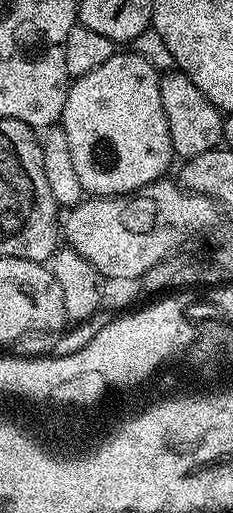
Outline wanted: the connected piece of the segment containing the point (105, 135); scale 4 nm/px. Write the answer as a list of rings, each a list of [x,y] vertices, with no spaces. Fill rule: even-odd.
[[[117,52],[106,60],[106,64],[94,68],[94,72],[86,72],[86,76],[75,79],[69,85],[62,125],[66,132],[66,140],[70,140],[70,157],[74,159],[74,168],[78,171],[78,180],[82,184],[85,195],[110,198],[118,194],[132,194],[135,190],[141,190],[146,184],[161,181],[168,170],[168,165],[174,162],[172,153],[172,141],[170,140],[170,128],[166,124],[166,112],[162,112],[162,96],[160,95],[160,74],[140,54],[133,52]]]

